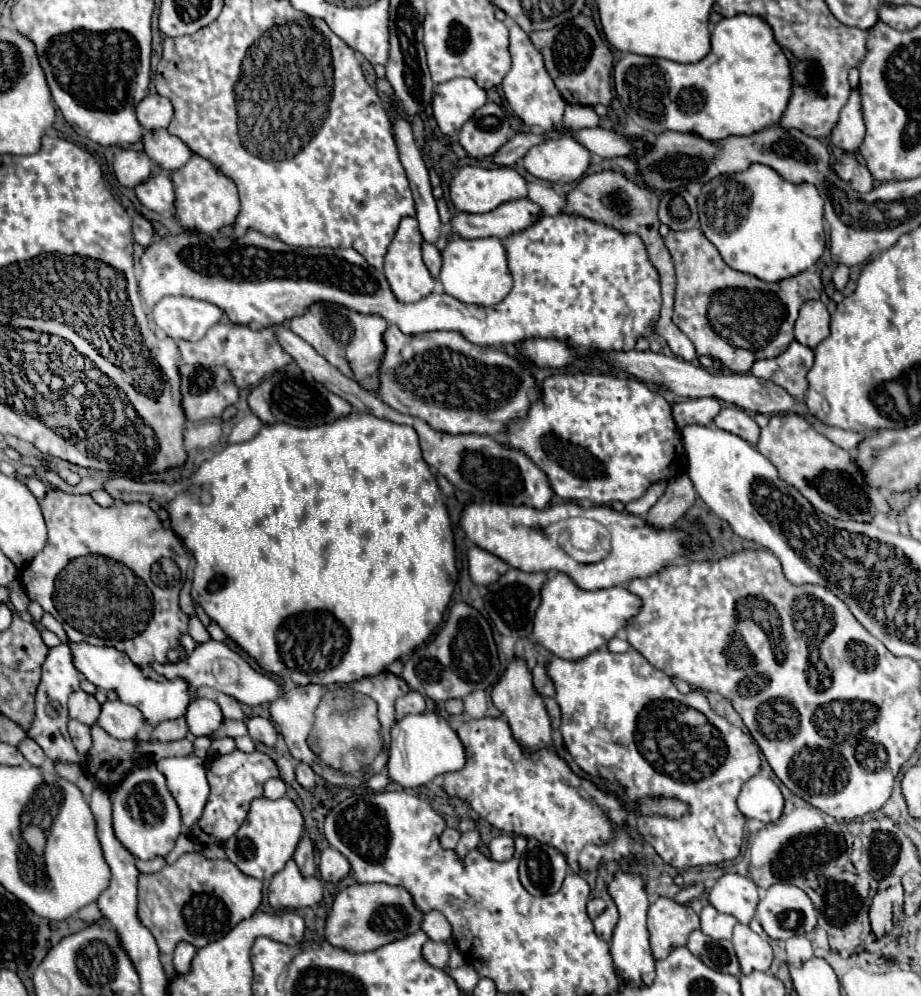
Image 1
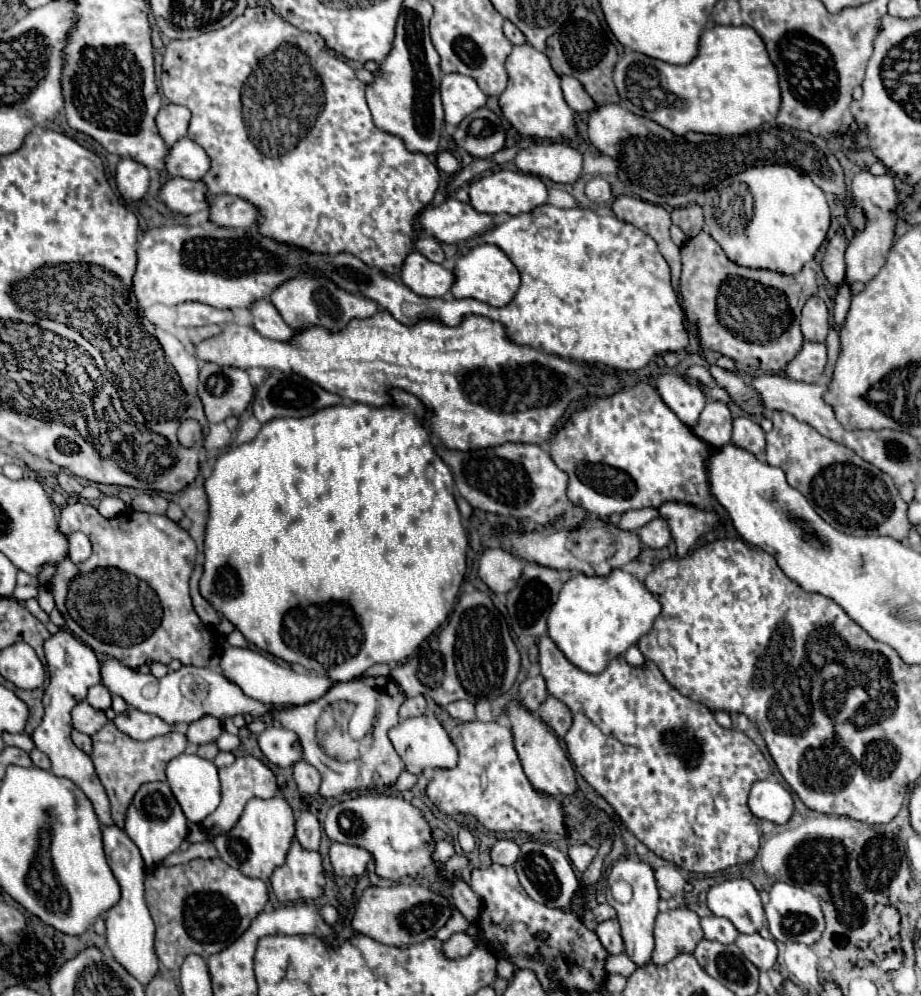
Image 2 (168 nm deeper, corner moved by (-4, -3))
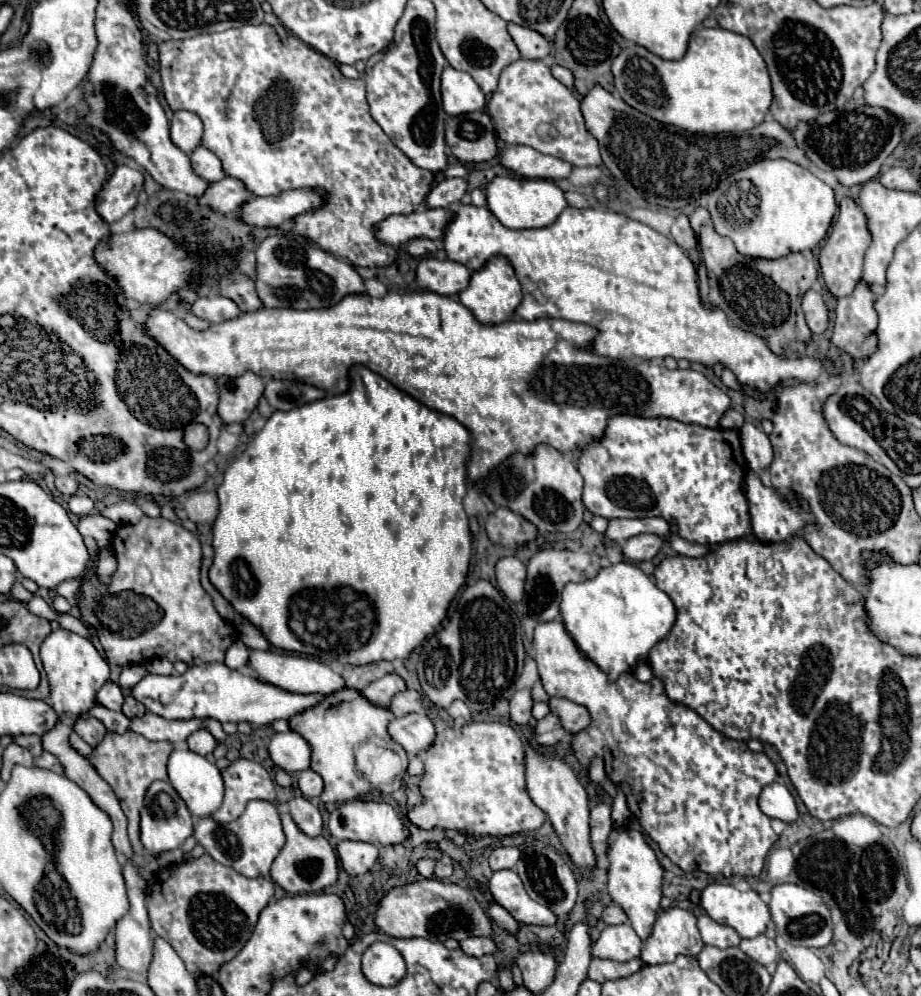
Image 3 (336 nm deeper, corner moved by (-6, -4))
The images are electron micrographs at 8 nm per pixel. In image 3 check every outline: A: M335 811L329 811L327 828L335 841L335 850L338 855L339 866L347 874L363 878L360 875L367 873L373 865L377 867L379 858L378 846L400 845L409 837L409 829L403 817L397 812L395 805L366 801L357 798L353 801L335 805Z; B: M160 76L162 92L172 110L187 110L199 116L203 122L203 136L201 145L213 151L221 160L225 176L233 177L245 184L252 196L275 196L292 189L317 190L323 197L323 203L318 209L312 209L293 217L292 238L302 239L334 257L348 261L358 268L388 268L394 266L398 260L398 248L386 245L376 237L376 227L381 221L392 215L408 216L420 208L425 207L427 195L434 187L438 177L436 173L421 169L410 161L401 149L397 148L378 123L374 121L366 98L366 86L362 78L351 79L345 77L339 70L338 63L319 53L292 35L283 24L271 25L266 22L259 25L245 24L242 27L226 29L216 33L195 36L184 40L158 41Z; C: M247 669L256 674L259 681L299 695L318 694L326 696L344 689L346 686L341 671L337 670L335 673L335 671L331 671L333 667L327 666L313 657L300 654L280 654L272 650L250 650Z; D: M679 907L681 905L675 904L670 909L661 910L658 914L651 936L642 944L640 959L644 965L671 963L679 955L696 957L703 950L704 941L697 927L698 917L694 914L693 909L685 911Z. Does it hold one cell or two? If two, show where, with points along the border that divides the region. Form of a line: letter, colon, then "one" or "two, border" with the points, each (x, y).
A: two, border (335, 842), (343, 839), (363, 840), (377, 846)
B: one
C: one
D: one

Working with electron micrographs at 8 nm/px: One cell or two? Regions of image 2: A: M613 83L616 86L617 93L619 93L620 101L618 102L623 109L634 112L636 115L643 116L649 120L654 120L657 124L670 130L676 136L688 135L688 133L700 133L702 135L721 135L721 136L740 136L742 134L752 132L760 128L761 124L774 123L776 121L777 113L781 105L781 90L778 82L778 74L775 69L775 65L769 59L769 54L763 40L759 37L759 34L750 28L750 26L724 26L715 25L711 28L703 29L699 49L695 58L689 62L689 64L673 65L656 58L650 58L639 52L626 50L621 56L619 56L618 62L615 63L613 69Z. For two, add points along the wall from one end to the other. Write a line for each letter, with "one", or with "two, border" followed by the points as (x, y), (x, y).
A: one

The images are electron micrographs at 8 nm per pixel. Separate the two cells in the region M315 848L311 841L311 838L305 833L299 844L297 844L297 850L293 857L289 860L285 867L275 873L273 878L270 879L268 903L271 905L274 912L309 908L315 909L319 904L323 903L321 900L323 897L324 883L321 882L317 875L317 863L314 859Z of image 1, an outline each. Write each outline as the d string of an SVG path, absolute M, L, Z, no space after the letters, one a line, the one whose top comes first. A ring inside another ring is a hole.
M305 833L299 844L297 844L297 850L292 857L303 878L317 875L317 863L314 859L314 851L315 848L311 838Z
M292 858L285 864L285 867L281 871L273 875L268 887L268 903L271 905L274 912L284 910L295 911L304 908L313 910L324 901L321 900L321 897L323 897L323 887L325 887L325 885L321 882L319 876L303 878L302 873L299 872L299 868L297 868Z

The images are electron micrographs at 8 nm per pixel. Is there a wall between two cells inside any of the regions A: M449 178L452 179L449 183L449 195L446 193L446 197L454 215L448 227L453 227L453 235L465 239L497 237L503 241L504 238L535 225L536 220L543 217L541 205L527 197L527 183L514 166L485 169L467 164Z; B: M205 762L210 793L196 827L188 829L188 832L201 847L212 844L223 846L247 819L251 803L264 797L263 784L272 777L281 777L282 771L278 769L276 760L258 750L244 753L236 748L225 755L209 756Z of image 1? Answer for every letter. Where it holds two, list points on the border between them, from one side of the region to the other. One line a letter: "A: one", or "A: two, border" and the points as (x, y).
A: two, border (526, 197), (507, 200), (486, 212), (456, 211), (454, 213)
B: one

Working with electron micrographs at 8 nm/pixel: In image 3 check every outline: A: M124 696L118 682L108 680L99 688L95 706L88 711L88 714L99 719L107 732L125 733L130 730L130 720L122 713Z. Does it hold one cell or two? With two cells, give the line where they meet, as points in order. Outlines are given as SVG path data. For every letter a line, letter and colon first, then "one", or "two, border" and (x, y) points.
A: two, border (95, 704), (108, 708), (121, 712)

